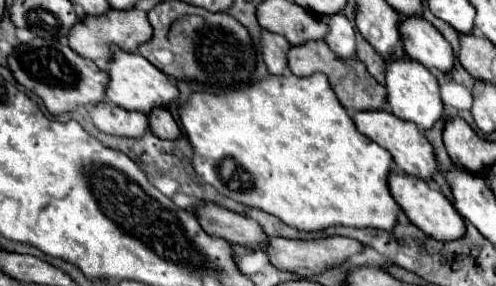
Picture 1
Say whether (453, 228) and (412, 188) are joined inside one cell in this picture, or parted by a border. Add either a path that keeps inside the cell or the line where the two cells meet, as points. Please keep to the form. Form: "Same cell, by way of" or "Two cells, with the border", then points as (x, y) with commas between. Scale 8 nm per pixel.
Same cell, by way of (428, 211)

